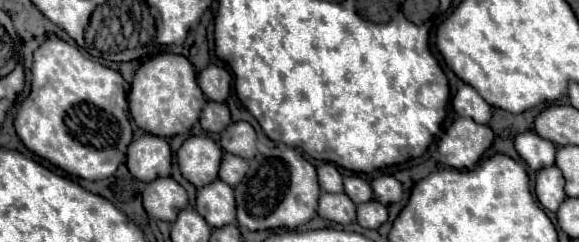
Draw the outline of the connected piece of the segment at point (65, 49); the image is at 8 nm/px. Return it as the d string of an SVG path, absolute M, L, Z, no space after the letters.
M49 38L33 54L31 94L17 112L17 136L39 158L85 178L103 180L125 162L133 130L127 118L123 76L83 56L77 46Z

